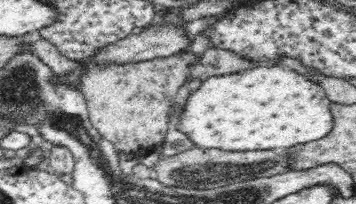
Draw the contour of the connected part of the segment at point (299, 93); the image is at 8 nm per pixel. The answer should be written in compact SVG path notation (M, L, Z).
M270 63L251 71L210 77L201 82L199 89L188 98L178 129L201 148L218 147L226 151L292 148L298 143L313 142L328 135L334 125L330 105L331 99L318 81L312 81L298 71L284 69L282 64Z

